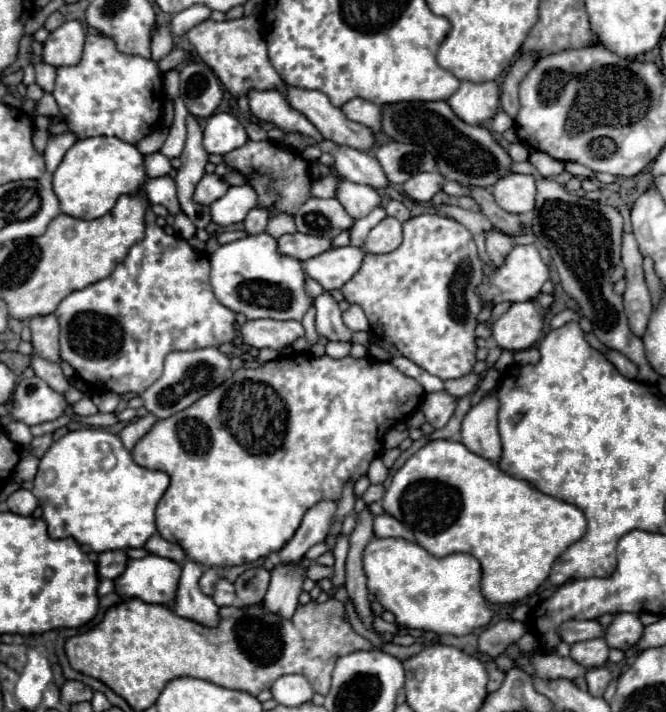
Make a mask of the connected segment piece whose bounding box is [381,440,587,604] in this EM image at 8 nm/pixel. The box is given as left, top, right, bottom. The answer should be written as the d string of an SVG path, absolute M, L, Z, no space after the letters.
M429 440L393 476L381 506L387 514L407 526L419 546L437 558L465 552L481 564L481 592L491 604L513 604L531 594L547 580L553 562L587 532L587 520L579 508L535 490L529 482L515 478L491 460L469 452L461 442Z

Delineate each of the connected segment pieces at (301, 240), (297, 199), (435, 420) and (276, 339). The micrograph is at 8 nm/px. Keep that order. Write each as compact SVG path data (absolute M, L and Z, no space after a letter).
M283 234L277 240L277 248L281 256L291 256L299 262L319 256L321 252L331 248L331 240L323 240L321 236L307 236L307 234Z
M247 140L241 148L223 154L223 164L229 170L235 170L245 176L247 184L257 192L257 208L267 210L271 216L279 212L287 212L293 216L301 208L301 204L305 204L307 198L311 198L313 184L313 176L309 172L311 162L307 162L293 150L289 152L287 148L281 146L277 148L277 144L269 140L267 142Z
M429 392L421 402L421 410L435 430L443 428L449 422L449 418L455 412L455 406L457 398L451 396L449 392Z
M249 320L241 326L241 334L245 344L253 348L273 348L281 350L291 346L297 338L305 336L303 324L295 320L279 322L279 320Z

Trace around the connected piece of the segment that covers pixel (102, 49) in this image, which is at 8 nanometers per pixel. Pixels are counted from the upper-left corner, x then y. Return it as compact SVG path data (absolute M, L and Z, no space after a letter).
M87 34L83 58L77 66L57 68L57 82L53 96L59 104L61 116L65 118L69 130L79 138L89 136L117 136L123 142L137 144L143 136L151 134L161 124L161 108L163 108L163 72L153 60L141 56L123 56L115 52L115 44L107 40L107 36Z

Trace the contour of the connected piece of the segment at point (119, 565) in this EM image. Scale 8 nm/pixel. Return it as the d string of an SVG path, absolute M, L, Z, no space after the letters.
M109 550L101 552L97 556L97 566L99 566L99 576L101 578L117 578L123 574L127 562L127 554L123 550Z

